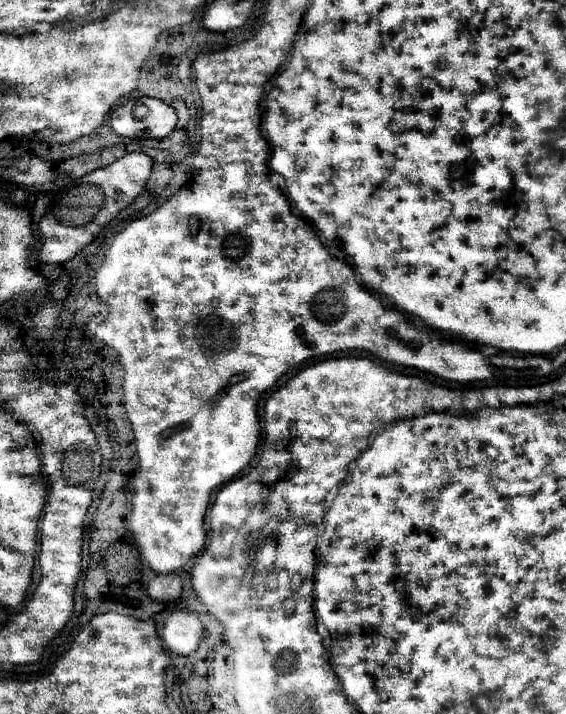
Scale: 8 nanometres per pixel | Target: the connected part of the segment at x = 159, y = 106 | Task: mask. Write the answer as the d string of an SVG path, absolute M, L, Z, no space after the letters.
M144 96L112 110L110 126L128 138L166 138L176 128L176 112L170 104Z

